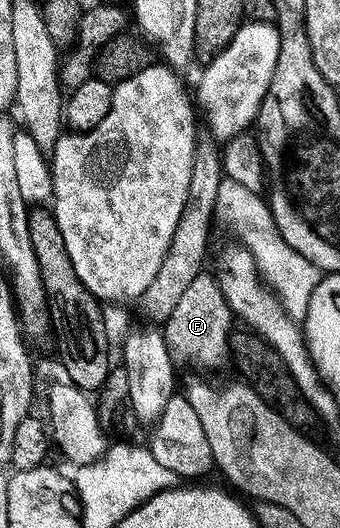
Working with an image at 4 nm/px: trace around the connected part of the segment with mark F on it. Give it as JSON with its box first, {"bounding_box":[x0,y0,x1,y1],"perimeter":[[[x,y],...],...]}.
{"bounding_box":[162,273,234,367],"perimeter":[[[208,273],[194,277],[194,281],[190,281],[190,285],[186,285],[182,297],[178,297],[178,305],[174,305],[170,317],[163,320],[162,323],[162,334],[173,363],[177,365],[193,363],[196,367],[220,367],[224,362],[227,364],[230,359],[230,340],[233,330],[234,316],[220,288],[219,278],[215,274],[208,275]]]}

